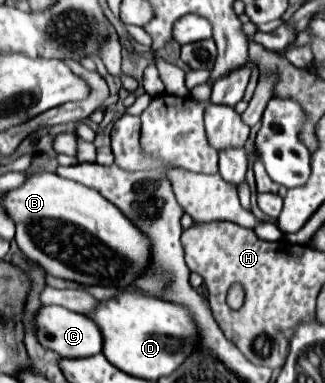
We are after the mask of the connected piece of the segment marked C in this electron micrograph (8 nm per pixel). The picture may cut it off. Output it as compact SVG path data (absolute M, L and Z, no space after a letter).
M43 306L35 314L35 330L37 330L37 340L43 344L43 348L57 352L61 358L85 358L99 354L103 348L103 336L99 328L87 318L77 312L65 310L61 306Z

